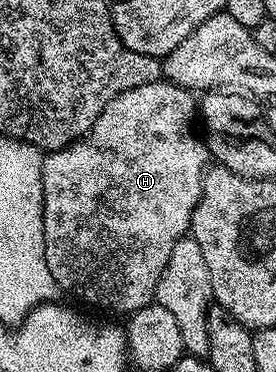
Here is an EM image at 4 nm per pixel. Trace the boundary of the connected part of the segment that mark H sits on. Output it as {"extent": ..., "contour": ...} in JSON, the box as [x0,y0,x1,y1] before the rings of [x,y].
{"extent":[41,78,211,314],"contour":[[[164,78],[155,82],[147,82],[147,86],[135,86],[135,90],[125,90],[107,104],[103,114],[95,118],[95,126],[75,143],[61,148],[58,152],[50,152],[41,162],[41,185],[43,186],[43,234],[45,235],[45,257],[47,270],[51,270],[51,278],[55,278],[58,289],[62,293],[70,292],[78,296],[85,304],[94,304],[97,308],[106,308],[109,312],[125,312],[132,314],[140,308],[154,303],[157,294],[157,283],[167,266],[167,258],[171,258],[171,250],[175,250],[175,242],[186,239],[193,222],[193,211],[201,197],[201,187],[205,181],[207,165],[211,157],[205,147],[204,139],[193,133],[193,120],[199,116],[199,100],[190,89],[180,88]]]}

